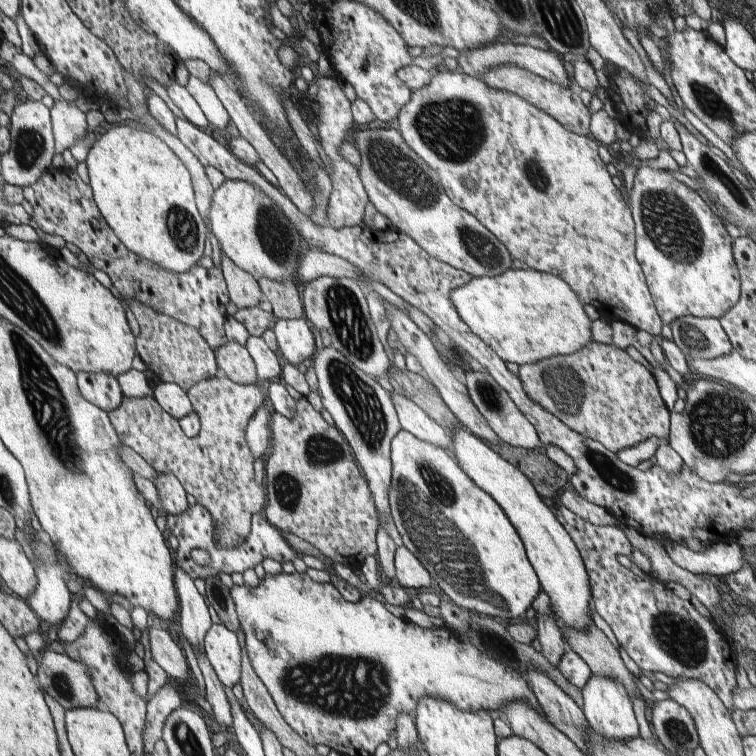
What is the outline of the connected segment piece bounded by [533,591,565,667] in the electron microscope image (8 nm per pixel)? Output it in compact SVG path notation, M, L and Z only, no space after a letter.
M544 591L540 594L533 606L537 615L535 623L538 638L543 649L541 653L556 667L565 653L564 638L561 628L556 624L548 593Z

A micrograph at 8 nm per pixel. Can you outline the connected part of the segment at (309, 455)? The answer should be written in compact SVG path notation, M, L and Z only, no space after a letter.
M302 396L297 400L297 409L292 418L273 412L271 418L272 454L265 466L264 483L267 484L268 506L265 517L268 522L283 532L296 534L310 542L316 550L338 564L360 569L366 556L377 556L376 530L378 530L378 508L370 485L364 478L359 463L354 460L350 444L344 436L328 426L328 422L312 408L312 404Z

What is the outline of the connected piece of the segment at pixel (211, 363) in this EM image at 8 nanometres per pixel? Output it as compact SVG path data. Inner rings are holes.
M129 299L128 302L141 328L140 336L136 338L137 354L160 381L176 383L184 392L188 392L195 384L216 377L215 352L198 330L138 304L138 301Z

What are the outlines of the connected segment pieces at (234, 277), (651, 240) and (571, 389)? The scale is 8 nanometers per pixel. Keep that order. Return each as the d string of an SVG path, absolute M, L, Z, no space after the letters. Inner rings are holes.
M226 253L218 256L219 262L223 264L224 276L227 277L227 289L232 297L232 302L239 309L257 307L264 299L258 281L240 268Z
M643 163L637 169L634 179L634 189L629 199L629 207L635 222L635 255L640 263L641 269L645 272L645 279L651 292L653 303L656 305L658 314L664 324L671 324L674 319L692 315L695 317L712 317L719 319L724 316L734 306L741 297L741 278L738 267L733 257L733 240L726 232L724 224L720 218L709 208L708 204L698 195L698 193L690 188L687 184L675 180L668 171L651 169L648 163Z
M592 341L578 352L519 366L519 377L526 394L536 404L557 416L568 428L589 439L600 441L613 453L622 448L638 446L648 439L654 440L655 446L667 442L670 411L660 397L656 379L646 366L632 359L626 349Z

